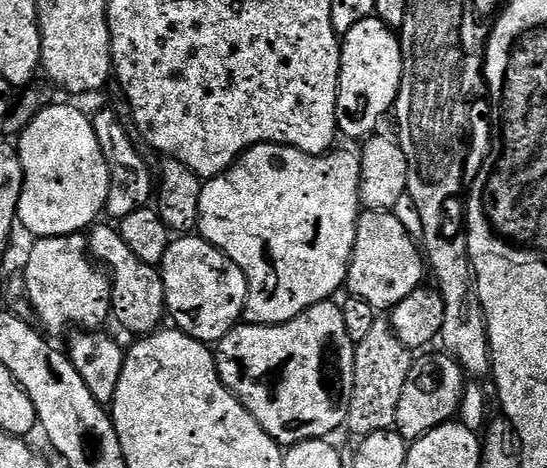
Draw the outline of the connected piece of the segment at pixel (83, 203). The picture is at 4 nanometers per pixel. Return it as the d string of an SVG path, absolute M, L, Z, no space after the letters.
M52 104L22 131L16 149L24 172L17 216L21 229L23 226L35 239L51 238L89 231L99 221L98 213L101 215L105 211L108 200L110 169L96 140L93 121L87 115L85 118L74 106Z

